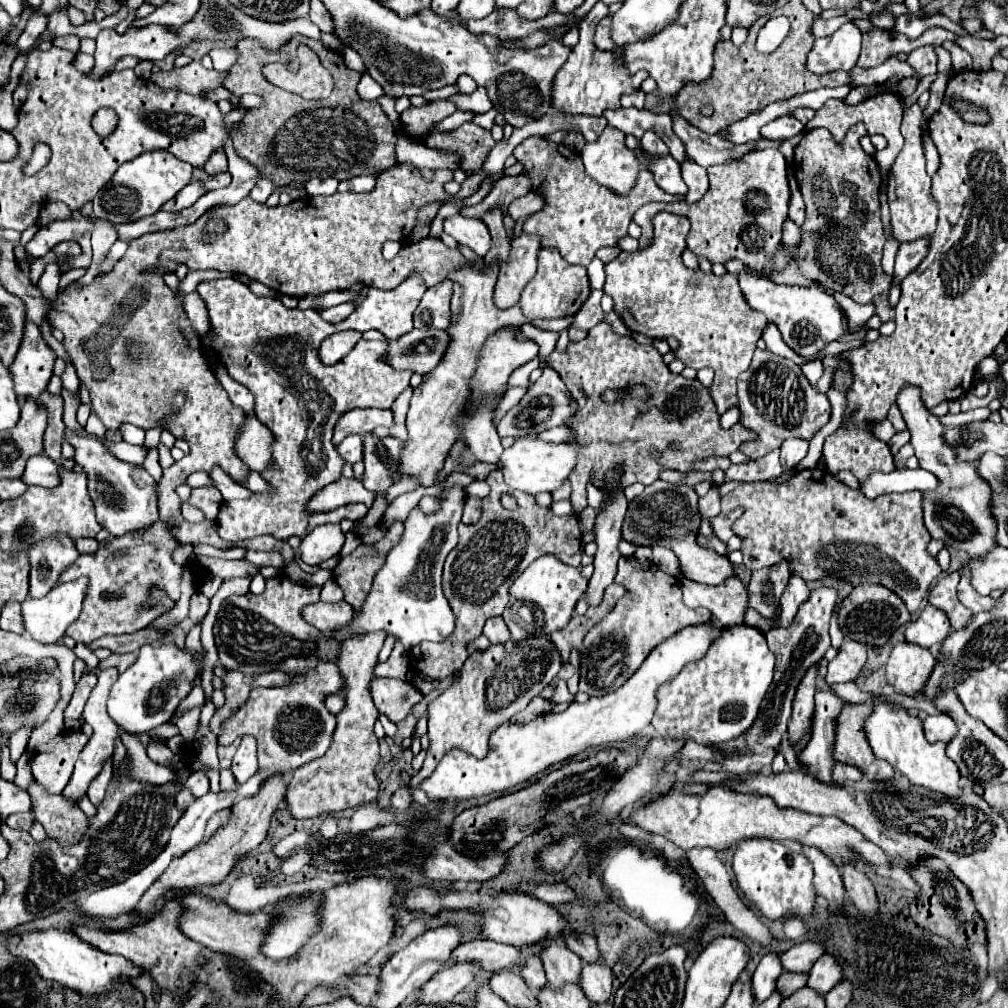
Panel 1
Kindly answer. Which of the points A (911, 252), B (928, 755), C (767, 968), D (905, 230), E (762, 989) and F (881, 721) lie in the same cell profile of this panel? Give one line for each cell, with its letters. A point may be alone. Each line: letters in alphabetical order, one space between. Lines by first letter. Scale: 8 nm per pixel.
A
B F
C E
D

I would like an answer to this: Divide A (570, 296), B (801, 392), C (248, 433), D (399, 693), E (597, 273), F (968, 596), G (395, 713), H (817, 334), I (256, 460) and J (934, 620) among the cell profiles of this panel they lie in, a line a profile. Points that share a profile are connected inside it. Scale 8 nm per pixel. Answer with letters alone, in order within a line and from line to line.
A
B
C I
D G
E
F
H
J

